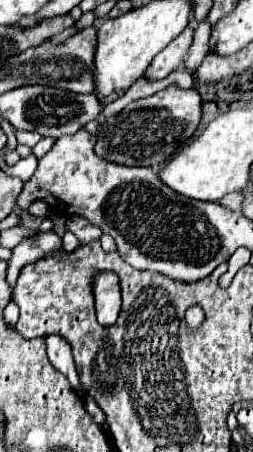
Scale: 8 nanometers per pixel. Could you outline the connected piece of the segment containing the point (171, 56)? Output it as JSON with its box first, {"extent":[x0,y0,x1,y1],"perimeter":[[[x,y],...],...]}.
{"extent":[144,27,194,81],"perimeter":[[[186,27],[174,41],[170,41],[170,45],[166,45],[166,49],[162,49],[162,53],[158,53],[154,57],[154,61],[146,69],[144,77],[148,81],[154,81],[154,79],[164,79],[172,71],[176,71],[192,45],[192,35],[194,35],[194,31],[190,27]]]}

